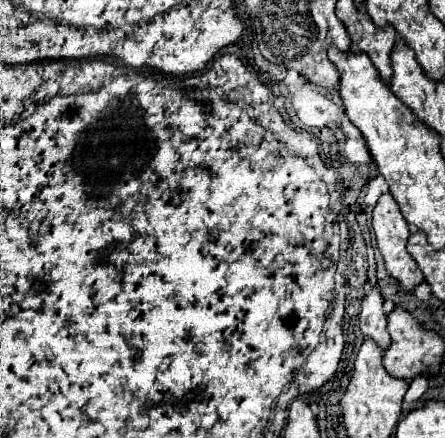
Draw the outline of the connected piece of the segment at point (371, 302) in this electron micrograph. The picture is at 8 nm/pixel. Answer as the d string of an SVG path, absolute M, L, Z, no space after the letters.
M373 287L363 299L359 329L367 339L375 341L383 351L389 349L391 339L387 335L387 317L383 313L383 297L379 293L379 287Z

